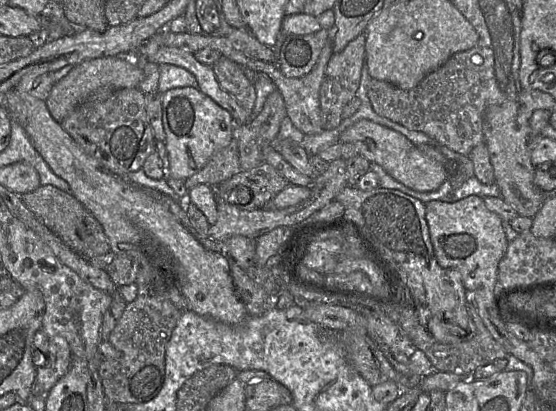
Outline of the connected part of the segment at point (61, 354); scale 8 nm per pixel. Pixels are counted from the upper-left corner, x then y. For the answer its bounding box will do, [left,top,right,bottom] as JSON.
[36,336,72,395]

